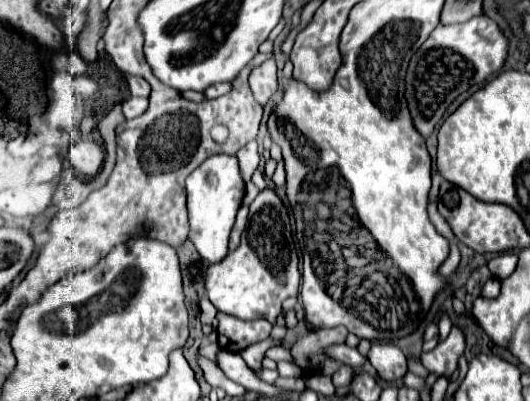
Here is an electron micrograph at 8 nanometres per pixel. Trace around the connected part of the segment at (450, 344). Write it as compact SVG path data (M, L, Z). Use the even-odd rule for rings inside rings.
M453 327L449 337L441 341L433 351L421 355L421 363L439 375L453 373L457 369L457 361L465 351L465 335L459 327Z

